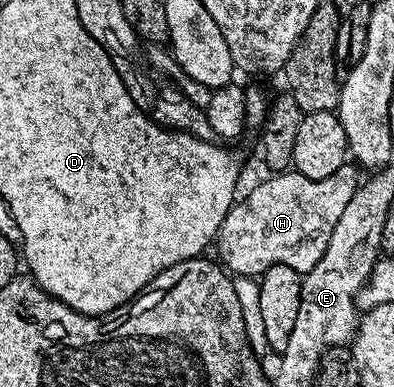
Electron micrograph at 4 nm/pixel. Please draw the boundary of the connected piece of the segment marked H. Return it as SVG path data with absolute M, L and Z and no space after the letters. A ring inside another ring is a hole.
M347 162L336 174L319 180L309 180L293 170L271 175L271 180L256 185L246 200L239 199L224 218L216 237L217 259L235 277L258 278L277 264L292 266L303 274L310 272L328 250L336 222L359 188L357 171L353 163Z

